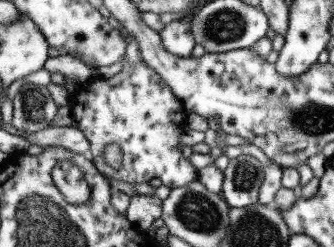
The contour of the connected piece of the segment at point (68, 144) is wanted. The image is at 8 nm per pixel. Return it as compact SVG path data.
M73 124L63 127L47 127L24 138L28 139L30 145L37 145L37 147L58 146L81 154L83 158L91 162L88 141L81 133L81 130L77 129Z

